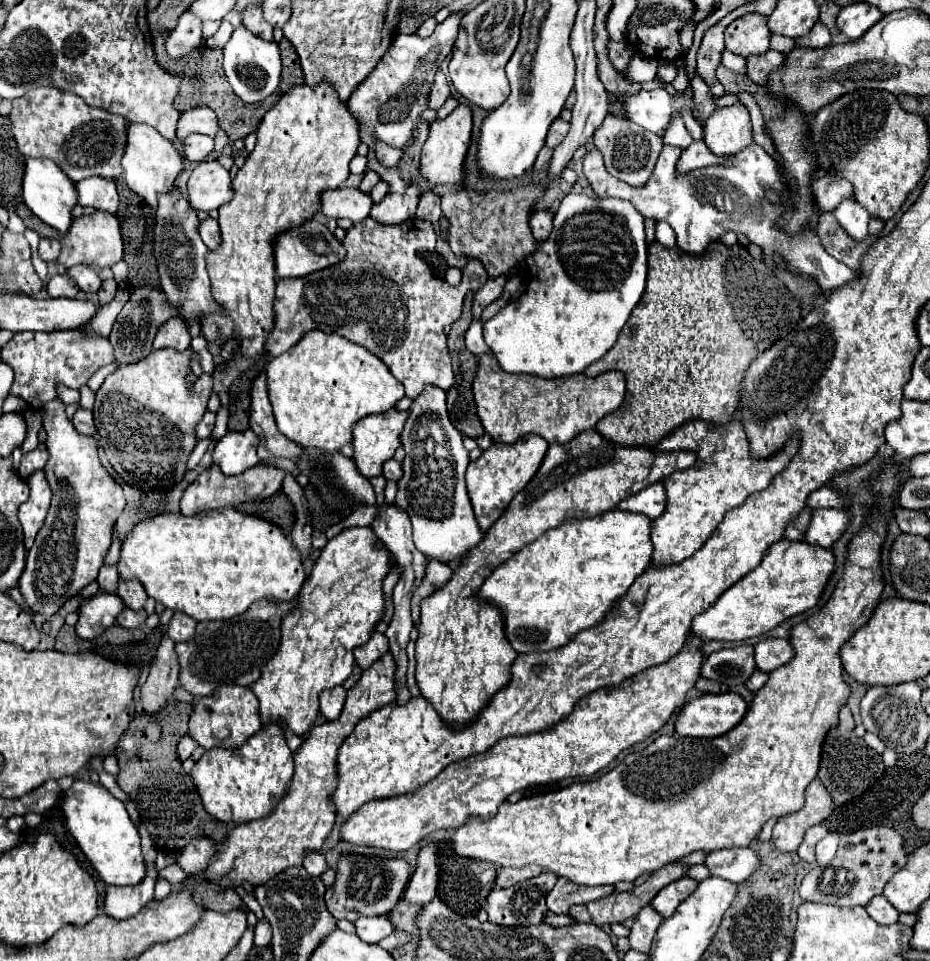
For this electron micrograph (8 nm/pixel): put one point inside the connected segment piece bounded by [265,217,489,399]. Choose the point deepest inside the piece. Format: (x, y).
(383, 295)

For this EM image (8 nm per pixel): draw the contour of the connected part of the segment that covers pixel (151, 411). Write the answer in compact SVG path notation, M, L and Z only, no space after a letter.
M189 346L187 351L177 353L175 349L159 349L141 359L135 365L125 365L119 367L115 373L111 373L101 389L95 393L95 427L101 437L101 449L105 451L105 457L109 459L111 467L115 473L125 481L135 485L141 491L151 491L151 489L173 489L185 479L187 471L187 459L193 453L197 445L197 435L195 427L203 419L203 413L207 409L207 401L211 395L213 379L211 375L203 373L193 381L189 387L187 375L191 373L190 358L197 355Z

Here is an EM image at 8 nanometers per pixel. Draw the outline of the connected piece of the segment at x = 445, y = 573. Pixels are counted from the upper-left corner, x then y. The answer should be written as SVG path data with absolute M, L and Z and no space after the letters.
M429 559L425 577L417 585L417 589L413 591L413 597L411 597L411 617L413 617L415 627L419 627L419 603L421 603L421 599L425 599L429 593L433 593L435 589L439 589L439 585L447 583L447 579L451 577L451 573L453 571L445 563L437 561L437 559Z

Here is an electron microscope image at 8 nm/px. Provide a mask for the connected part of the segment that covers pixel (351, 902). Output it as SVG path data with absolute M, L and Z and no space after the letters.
M345 853L339 857L335 883L325 891L327 909L335 919L349 919L349 921L355 921L363 915L365 917L389 915L389 911L397 905L397 901L405 893L409 877L411 867L405 859L383 859L371 855Z

